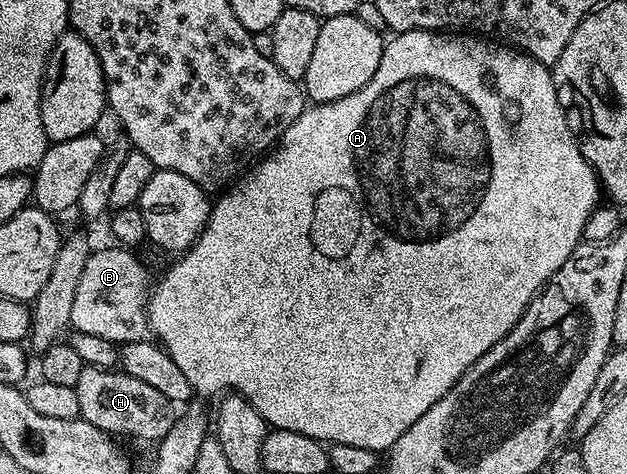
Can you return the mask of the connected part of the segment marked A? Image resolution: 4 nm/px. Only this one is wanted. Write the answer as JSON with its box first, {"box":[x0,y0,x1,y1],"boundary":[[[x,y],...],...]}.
{"box":[148,28,600,454],"boundary":[[[421,28],[415,32],[399,32],[393,37],[395,40],[387,39],[382,49],[380,66],[376,66],[376,74],[360,90],[348,94],[344,98],[336,98],[332,102],[323,104],[311,103],[302,109],[300,118],[284,130],[282,139],[278,141],[276,150],[263,155],[239,179],[231,183],[213,201],[210,210],[210,221],[204,226],[200,238],[189,248],[188,251],[181,253],[171,263],[170,267],[161,273],[158,285],[153,285],[149,293],[148,318],[149,331],[156,337],[157,343],[165,348],[166,353],[184,370],[184,378],[188,378],[190,387],[195,384],[214,391],[215,394],[223,390],[242,396],[249,402],[257,412],[261,412],[267,425],[271,429],[283,428],[284,430],[298,431],[300,434],[307,435],[308,438],[325,442],[327,445],[347,444],[348,446],[366,447],[376,453],[382,454],[395,447],[398,440],[420,418],[420,414],[427,412],[456,382],[468,371],[468,369],[484,355],[489,348],[496,346],[520,322],[524,310],[532,303],[534,297],[549,284],[550,279],[568,262],[572,250],[576,250],[578,244],[583,243],[582,231],[588,222],[588,218],[594,213],[595,208],[599,207],[598,192],[600,196],[600,185],[598,176],[594,168],[584,158],[582,145],[576,139],[576,132],[570,129],[570,124],[566,121],[566,112],[562,109],[562,104],[558,101],[560,96],[559,89],[554,87],[554,77],[551,69],[538,60],[534,60],[527,52],[523,52],[513,46],[507,46],[502,42],[491,42],[486,38],[479,38],[474,34],[451,34],[446,30],[427,30]]]}

